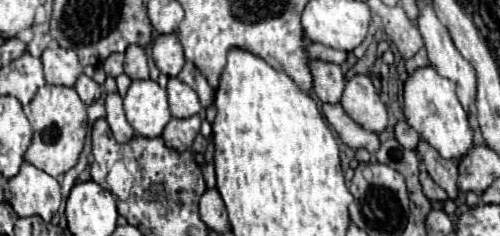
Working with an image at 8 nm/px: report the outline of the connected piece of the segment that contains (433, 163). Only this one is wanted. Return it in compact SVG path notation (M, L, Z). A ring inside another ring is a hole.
M420 140L418 146L416 146L416 154L422 156L424 164L426 164L426 172L430 174L430 178L442 186L448 196L454 200L456 194L458 194L458 188L456 188L456 178L458 178L458 170L456 170L456 162L454 160L444 160L440 158L440 154L426 142L426 140Z

